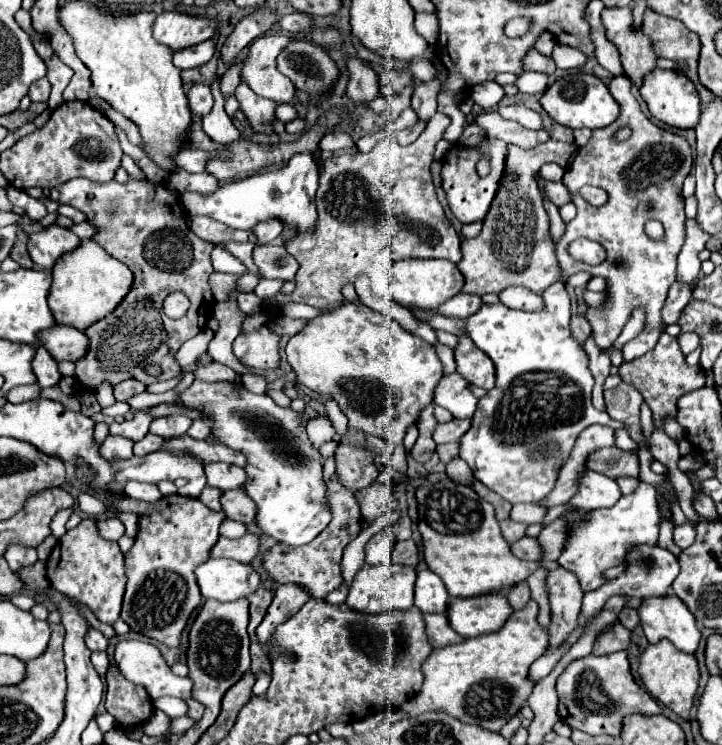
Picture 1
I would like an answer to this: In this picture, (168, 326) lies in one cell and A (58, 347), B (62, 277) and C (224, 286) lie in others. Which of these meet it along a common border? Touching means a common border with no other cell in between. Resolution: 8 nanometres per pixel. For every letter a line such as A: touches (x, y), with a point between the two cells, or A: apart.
A: touches (86, 347)
B: touches (130, 285)
C: touches (210, 287)

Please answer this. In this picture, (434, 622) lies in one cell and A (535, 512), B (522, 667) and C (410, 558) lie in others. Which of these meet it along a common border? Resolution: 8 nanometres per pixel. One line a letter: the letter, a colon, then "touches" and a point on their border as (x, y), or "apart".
A: apart
B: touches (448, 645)
C: apart

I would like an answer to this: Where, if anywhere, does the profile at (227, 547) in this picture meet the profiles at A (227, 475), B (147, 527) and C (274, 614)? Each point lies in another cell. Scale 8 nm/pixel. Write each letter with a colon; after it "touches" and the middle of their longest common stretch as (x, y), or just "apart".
A: apart
B: touches (213, 545)
C: apart

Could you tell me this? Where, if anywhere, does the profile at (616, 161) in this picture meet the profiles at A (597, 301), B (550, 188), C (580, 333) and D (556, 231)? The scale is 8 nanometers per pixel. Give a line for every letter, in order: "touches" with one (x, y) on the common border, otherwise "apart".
A: touches (605, 302)
B: touches (567, 189)
C: touches (589, 323)
D: touches (562, 234)

